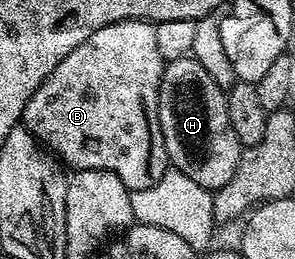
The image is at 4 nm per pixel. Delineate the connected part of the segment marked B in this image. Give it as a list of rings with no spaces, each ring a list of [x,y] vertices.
[[[125,20],[109,24],[93,32],[85,44],[73,48],[73,52],[69,52],[69,56],[53,68],[41,88],[33,92],[23,113],[22,125],[68,167],[71,165],[75,170],[108,170],[117,175],[121,184],[125,184],[130,191],[155,186],[169,169],[159,119],[159,85],[164,65],[161,52],[157,52],[155,23]]]

